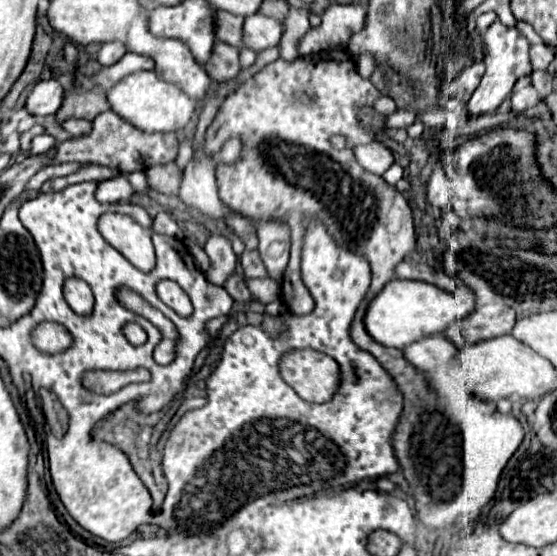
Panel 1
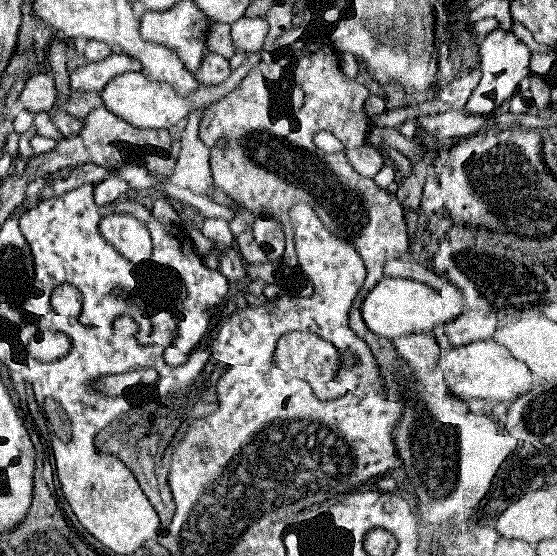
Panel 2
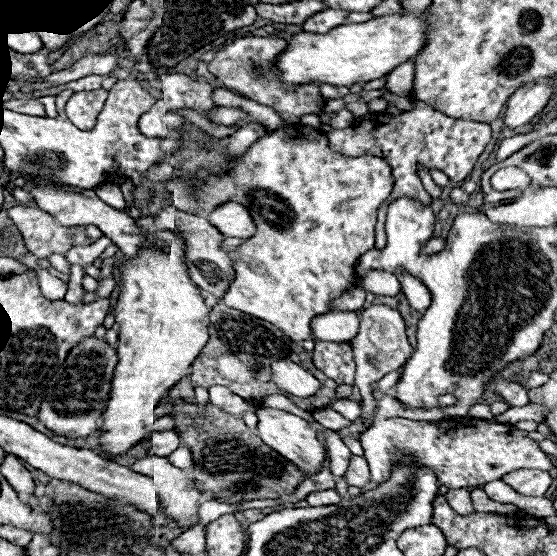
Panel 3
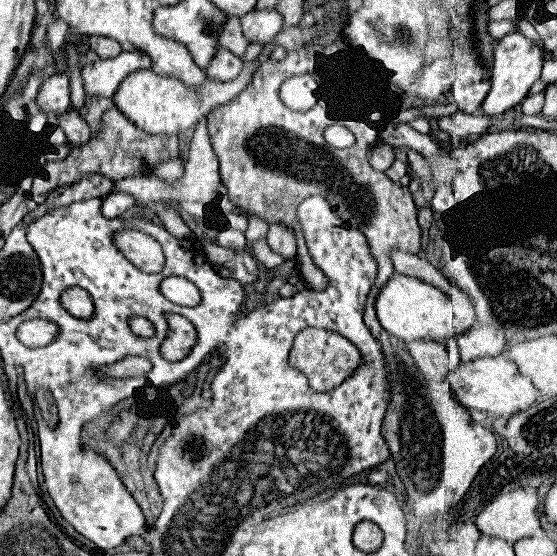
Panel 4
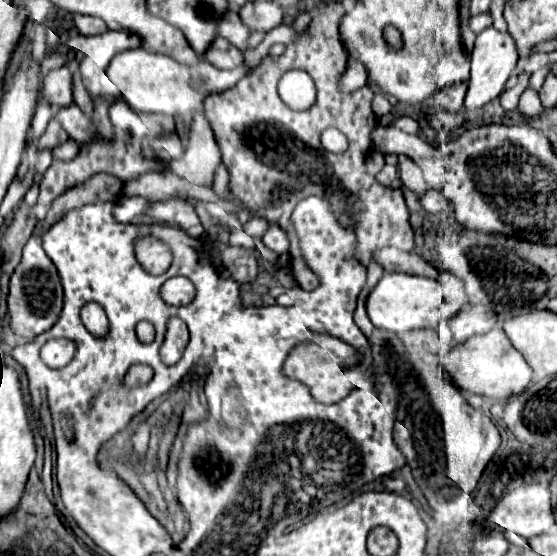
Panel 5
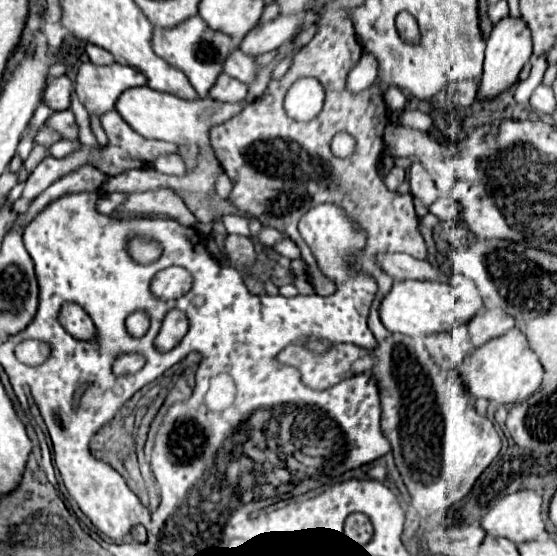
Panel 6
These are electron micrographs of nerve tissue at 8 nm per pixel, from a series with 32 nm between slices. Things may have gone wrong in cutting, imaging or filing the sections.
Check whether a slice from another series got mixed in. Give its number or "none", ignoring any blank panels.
3

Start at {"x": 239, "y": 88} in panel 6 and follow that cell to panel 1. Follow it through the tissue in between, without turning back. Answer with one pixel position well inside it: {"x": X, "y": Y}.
{"x": 224, "y": 64}

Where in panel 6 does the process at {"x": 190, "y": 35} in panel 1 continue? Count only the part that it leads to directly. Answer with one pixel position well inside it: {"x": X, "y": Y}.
{"x": 198, "y": 52}

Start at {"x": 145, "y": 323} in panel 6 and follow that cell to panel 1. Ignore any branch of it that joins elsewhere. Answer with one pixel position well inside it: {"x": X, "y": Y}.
{"x": 136, "y": 335}

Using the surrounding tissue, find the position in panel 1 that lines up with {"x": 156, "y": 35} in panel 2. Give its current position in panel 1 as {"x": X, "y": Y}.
{"x": 168, "y": 29}

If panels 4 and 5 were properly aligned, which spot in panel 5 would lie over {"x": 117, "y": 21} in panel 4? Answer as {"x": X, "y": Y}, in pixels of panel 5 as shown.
{"x": 104, "y": 1}

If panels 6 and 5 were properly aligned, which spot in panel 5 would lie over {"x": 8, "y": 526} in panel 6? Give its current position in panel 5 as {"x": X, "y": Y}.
{"x": 1, "y": 544}

